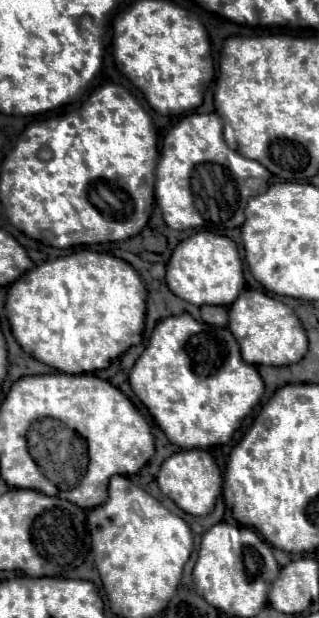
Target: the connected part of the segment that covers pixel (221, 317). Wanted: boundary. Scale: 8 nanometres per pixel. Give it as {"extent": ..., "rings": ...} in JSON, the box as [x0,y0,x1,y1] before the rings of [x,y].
{"extent":[200,307,228,327],"rings":[[[202,307],[200,309],[202,313],[202,321],[208,323],[208,325],[214,325],[214,327],[226,327],[228,323],[228,313],[226,313],[226,307]]]}

